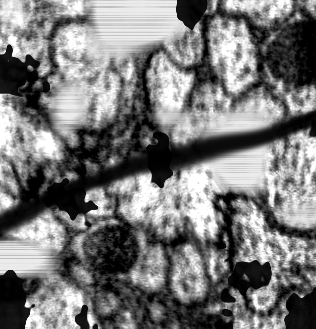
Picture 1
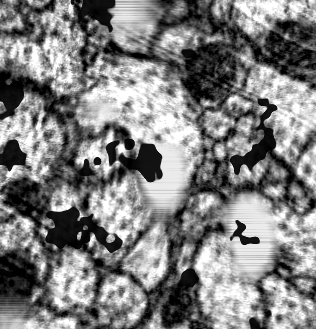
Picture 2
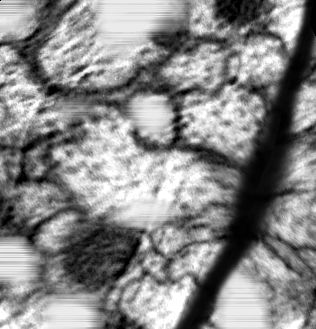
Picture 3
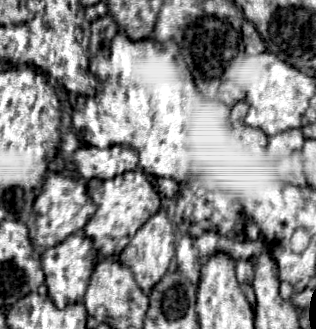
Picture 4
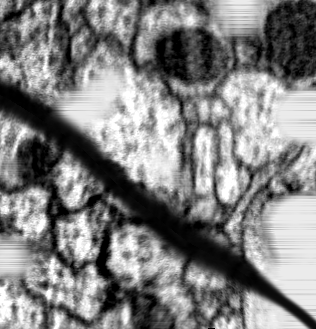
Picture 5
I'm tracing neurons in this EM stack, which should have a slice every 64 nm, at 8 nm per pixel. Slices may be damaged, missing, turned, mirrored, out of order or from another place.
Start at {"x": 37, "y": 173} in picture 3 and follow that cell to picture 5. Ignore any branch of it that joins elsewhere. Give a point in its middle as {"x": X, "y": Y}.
{"x": 82, "y": 41}

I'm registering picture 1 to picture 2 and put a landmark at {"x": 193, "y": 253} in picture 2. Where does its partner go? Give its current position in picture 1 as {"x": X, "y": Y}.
{"x": 120, "y": 94}

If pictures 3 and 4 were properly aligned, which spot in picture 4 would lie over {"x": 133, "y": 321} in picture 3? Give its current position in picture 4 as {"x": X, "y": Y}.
{"x": 275, "y": 60}

